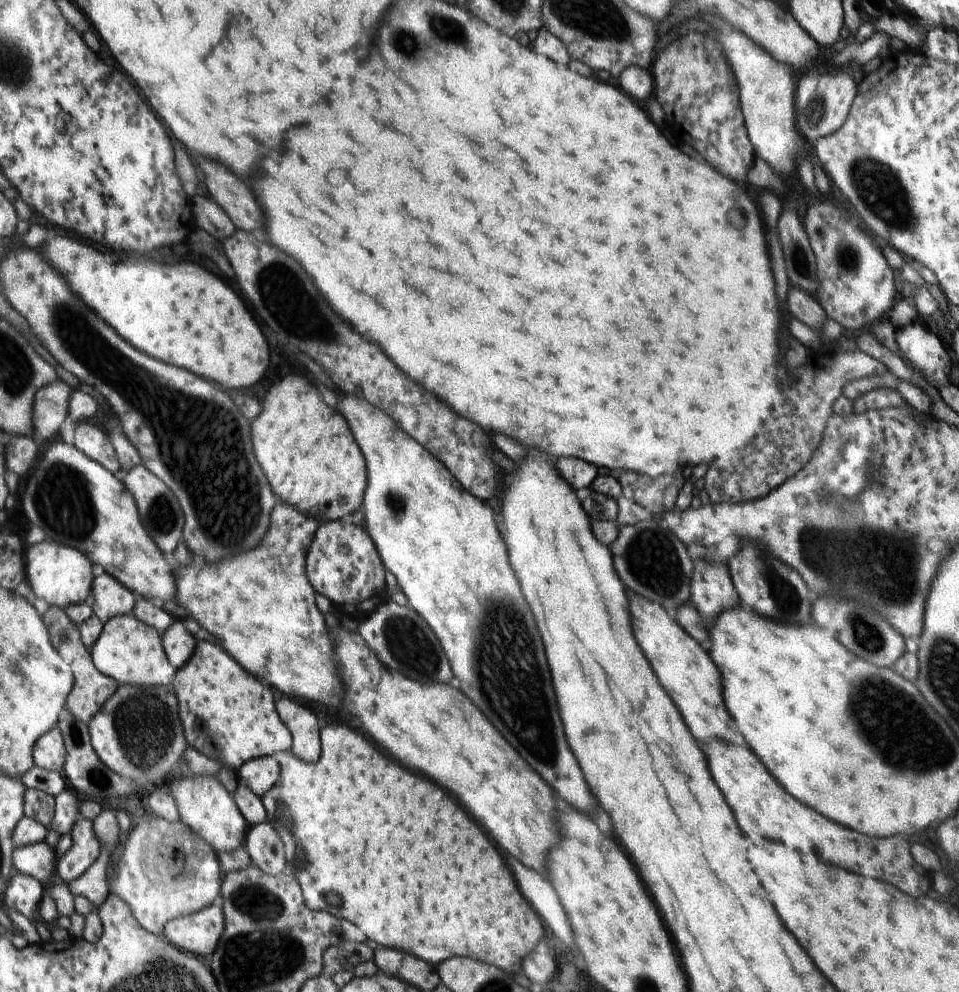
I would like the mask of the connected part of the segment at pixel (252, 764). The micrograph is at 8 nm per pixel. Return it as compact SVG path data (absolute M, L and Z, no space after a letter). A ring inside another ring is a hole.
M260 757L246 761L236 772L256 796L264 796L280 778L280 766L272 757Z

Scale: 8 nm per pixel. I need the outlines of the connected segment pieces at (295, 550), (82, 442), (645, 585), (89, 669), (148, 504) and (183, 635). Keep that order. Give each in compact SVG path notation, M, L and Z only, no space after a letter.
M278 502L272 512L272 524L268 526L258 550L242 552L240 556L226 556L222 564L208 564L204 558L194 554L190 566L184 564L172 569L170 574L176 592L171 600L180 604L200 627L204 626L220 638L222 648L226 648L228 654L234 656L234 660L238 660L248 672L262 678L266 685L288 696L338 706L344 696L344 686L334 660L334 640L328 632L323 613L316 605L315 590L305 572L306 551L318 527L318 520L313 516L298 512L286 502Z
M88 422L78 423L74 429L73 445L77 449L81 449L87 457L98 461L98 464L105 466L114 476L118 476L120 472L120 464L118 464L117 454L114 454L110 438L96 428L94 424Z
M649 515L632 526L618 524L618 536L610 550L614 552L616 572L622 582L638 596L659 604L670 618L676 619L680 604L690 601L690 584L694 561L686 550L686 545L670 529L660 526L659 516Z
M49 606L47 612L42 616L42 620L45 621L46 628L49 629L50 640L53 641L57 651L61 653L64 660L70 664L70 668L73 671L73 680L76 682L73 690L70 691L65 708L70 710L70 714L74 718L88 723L96 712L102 710L104 702L111 696L114 696L114 692L116 692L120 684L114 678L104 676L102 672L98 672L93 663L92 652L86 648L84 641L81 639L80 628L73 620L70 620L65 609Z
M141 464L127 471L122 484L125 484L126 488L129 488L130 494L134 496L136 506L138 506L138 516L140 516L140 522L142 522L144 530L149 532L150 538L154 540L154 544L163 553L172 554L176 550L176 546L180 544L180 539L183 538L185 522L182 507L178 500L176 500L174 493L164 482L156 478L148 468L144 468Z
M182 620L175 621L161 634L161 641L170 661L175 669L182 668L194 652L197 640L186 630Z

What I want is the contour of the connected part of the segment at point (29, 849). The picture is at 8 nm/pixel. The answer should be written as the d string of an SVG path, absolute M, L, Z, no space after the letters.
M46 840L22 848L13 848L15 870L33 876L38 882L44 882L54 874L57 860L55 848Z

